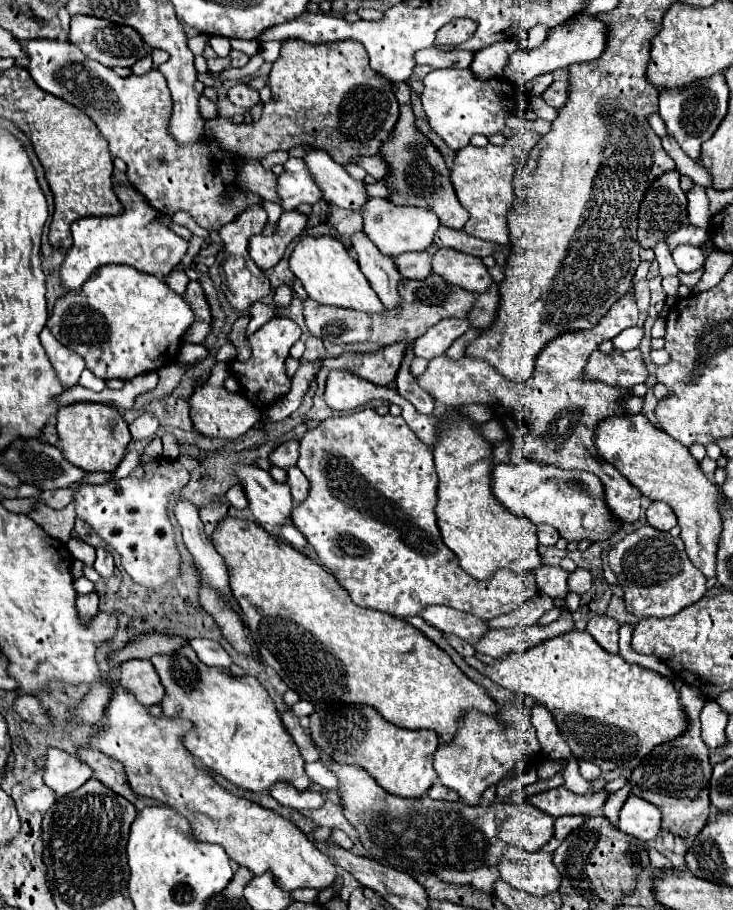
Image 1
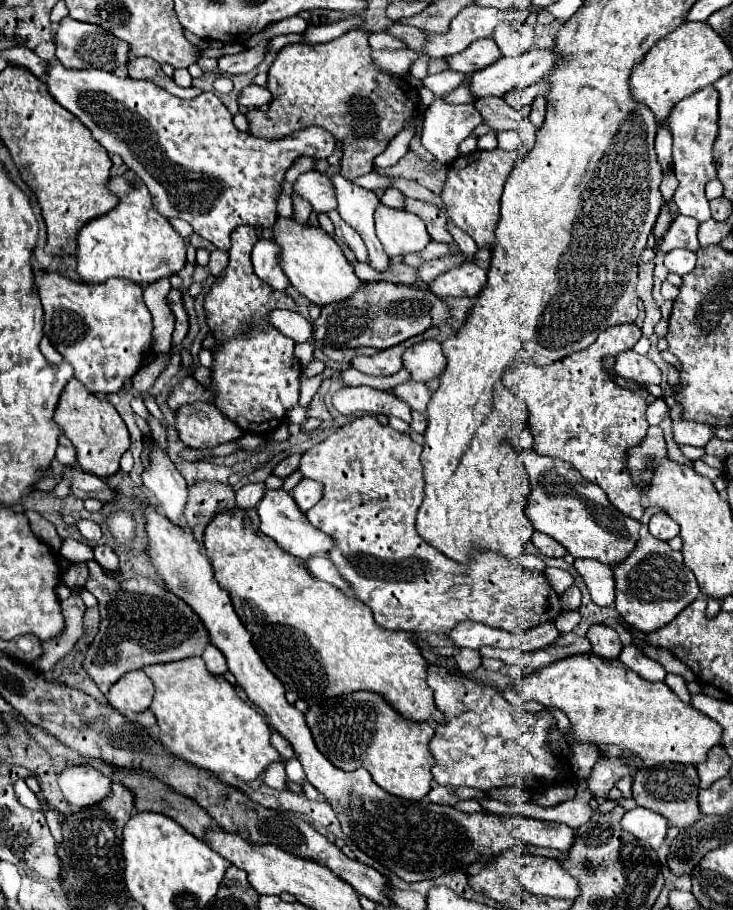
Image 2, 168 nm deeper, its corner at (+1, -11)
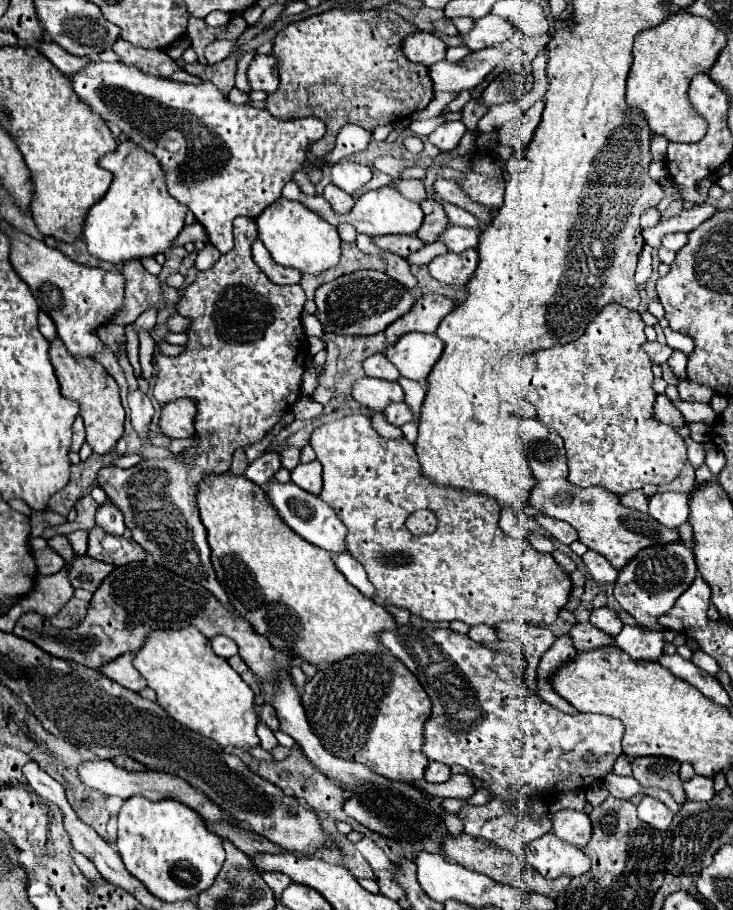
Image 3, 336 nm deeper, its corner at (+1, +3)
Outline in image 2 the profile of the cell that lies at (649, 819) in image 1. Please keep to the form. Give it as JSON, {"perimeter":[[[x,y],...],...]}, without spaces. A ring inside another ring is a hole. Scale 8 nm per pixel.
{"perimeter":[[[633,808],[625,812],[625,816],[621,818],[621,828],[633,834],[643,844],[657,848],[665,840],[669,824],[657,812],[651,812],[645,808]]]}

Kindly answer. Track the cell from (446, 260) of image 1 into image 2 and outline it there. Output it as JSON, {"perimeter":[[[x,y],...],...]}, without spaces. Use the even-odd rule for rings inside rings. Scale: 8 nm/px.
{"perimeter":[[[463,262],[449,272],[437,276],[429,288],[433,294],[445,298],[445,296],[469,296],[475,298],[483,288],[487,280],[487,270],[479,268],[475,262]]]}

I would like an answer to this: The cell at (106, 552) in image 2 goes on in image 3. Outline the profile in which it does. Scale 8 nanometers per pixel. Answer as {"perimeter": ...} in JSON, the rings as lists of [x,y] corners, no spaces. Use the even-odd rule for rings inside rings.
{"perimeter":[[[105,500],[105,502],[97,508],[97,526],[105,528],[105,532],[113,532],[113,534],[121,536],[121,534],[125,532],[125,524],[123,524],[123,514],[121,514],[121,510],[119,510],[113,502]]]}

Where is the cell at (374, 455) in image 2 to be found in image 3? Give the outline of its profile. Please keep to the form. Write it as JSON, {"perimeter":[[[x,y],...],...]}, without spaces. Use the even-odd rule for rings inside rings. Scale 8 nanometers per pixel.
{"perimeter":[[[353,414],[353,416],[345,416],[345,418],[339,418],[335,422],[329,422],[329,424],[323,424],[319,426],[313,436],[311,436],[311,446],[317,454],[317,460],[321,462],[323,466],[323,490],[321,490],[321,498],[333,506],[337,510],[337,514],[341,516],[341,522],[345,522],[345,526],[349,528],[349,534],[347,534],[347,552],[351,552],[351,556],[361,562],[367,570],[367,576],[371,580],[371,584],[377,588],[377,598],[383,602],[383,604],[395,604],[399,608],[407,608],[411,614],[417,614],[421,616],[423,620],[429,620],[429,622],[453,622],[453,620],[461,620],[469,626],[473,624],[487,624],[487,626],[495,626],[499,622],[509,622],[509,620],[515,620],[515,622],[527,622],[527,624],[553,624],[561,612],[561,608],[567,604],[569,600],[569,594],[571,594],[571,588],[573,588],[573,582],[571,582],[571,576],[553,560],[551,554],[543,554],[543,552],[537,552],[527,540],[515,540],[507,534],[503,534],[503,530],[499,528],[499,512],[501,512],[501,506],[497,504],[497,500],[493,500],[491,496],[485,496],[485,494],[477,494],[477,492],[469,492],[469,490],[459,490],[459,488],[443,488],[443,486],[437,486],[433,480],[429,480],[423,472],[421,472],[421,464],[417,460],[417,454],[413,450],[413,446],[407,442],[407,438],[399,438],[399,440],[385,440],[383,436],[379,436],[373,426],[371,426],[371,420],[363,414]],[[415,510],[431,510],[433,514],[439,514],[439,528],[435,530],[435,534],[429,534],[429,536],[413,536],[407,528],[405,528],[405,520],[411,512]]]}

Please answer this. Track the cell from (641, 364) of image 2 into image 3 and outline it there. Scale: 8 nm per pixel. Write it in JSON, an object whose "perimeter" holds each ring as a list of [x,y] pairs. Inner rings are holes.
{"perimeter":[[[647,342],[645,344],[645,352],[649,354],[651,362],[665,364],[669,360],[669,356],[673,354],[673,348],[669,348],[667,344],[659,344],[659,342]]]}

